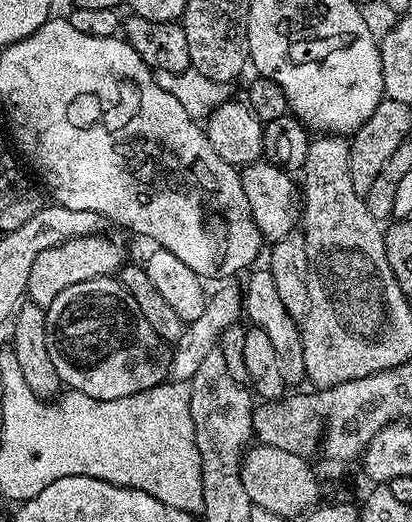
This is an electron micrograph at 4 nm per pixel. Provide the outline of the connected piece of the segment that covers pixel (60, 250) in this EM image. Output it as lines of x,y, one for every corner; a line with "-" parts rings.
105,233
81,235
58,247
43,249
43,253
35,257
35,265
31,265
31,277
27,277
28,300
47,308
51,301
55,301
55,297
59,297
59,293
63,293
63,289
67,289
67,285
79,285
79,281
116,276
127,256
124,249
119,244
112,243
107,236

